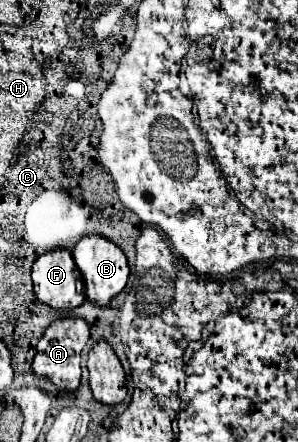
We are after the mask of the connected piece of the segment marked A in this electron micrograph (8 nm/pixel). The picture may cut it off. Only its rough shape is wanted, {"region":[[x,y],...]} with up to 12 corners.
{"region":[[83,318],[49,324],[33,370],[61,390],[81,380],[81,350],[89,340]]}

